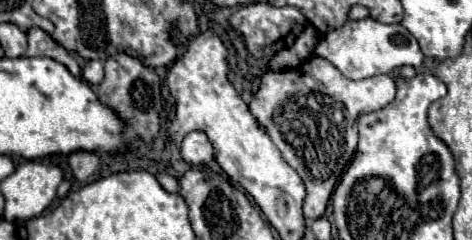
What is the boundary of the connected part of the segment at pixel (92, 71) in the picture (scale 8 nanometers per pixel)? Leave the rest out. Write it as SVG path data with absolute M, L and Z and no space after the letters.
M87 61L87 65L83 67L83 79L89 85L99 85L103 79L103 63L101 61Z

